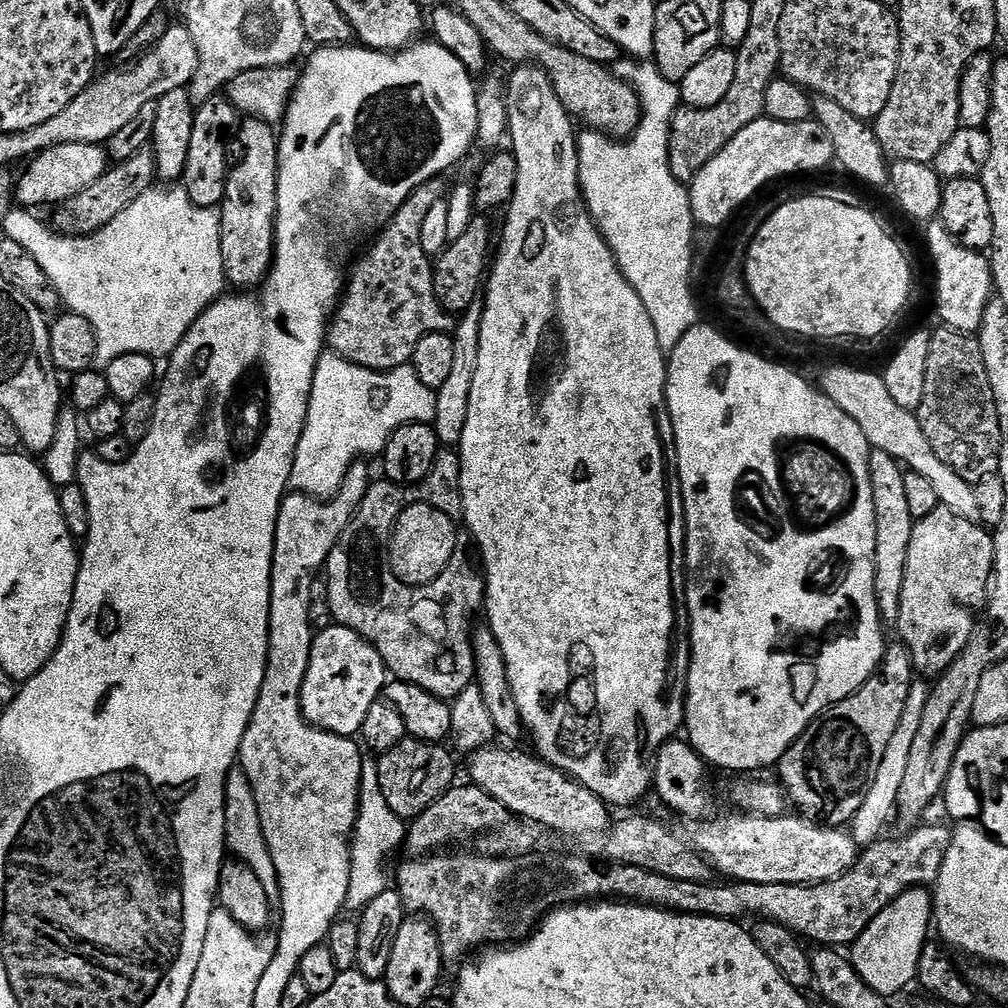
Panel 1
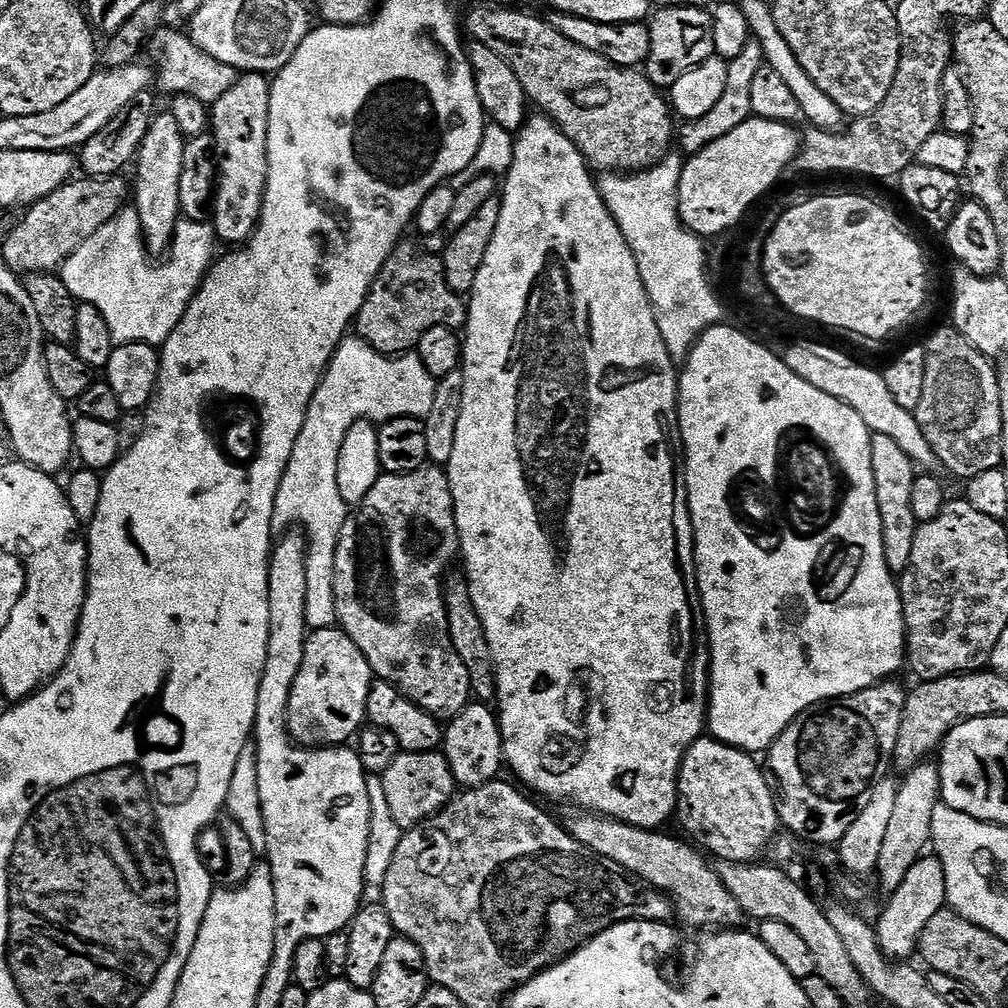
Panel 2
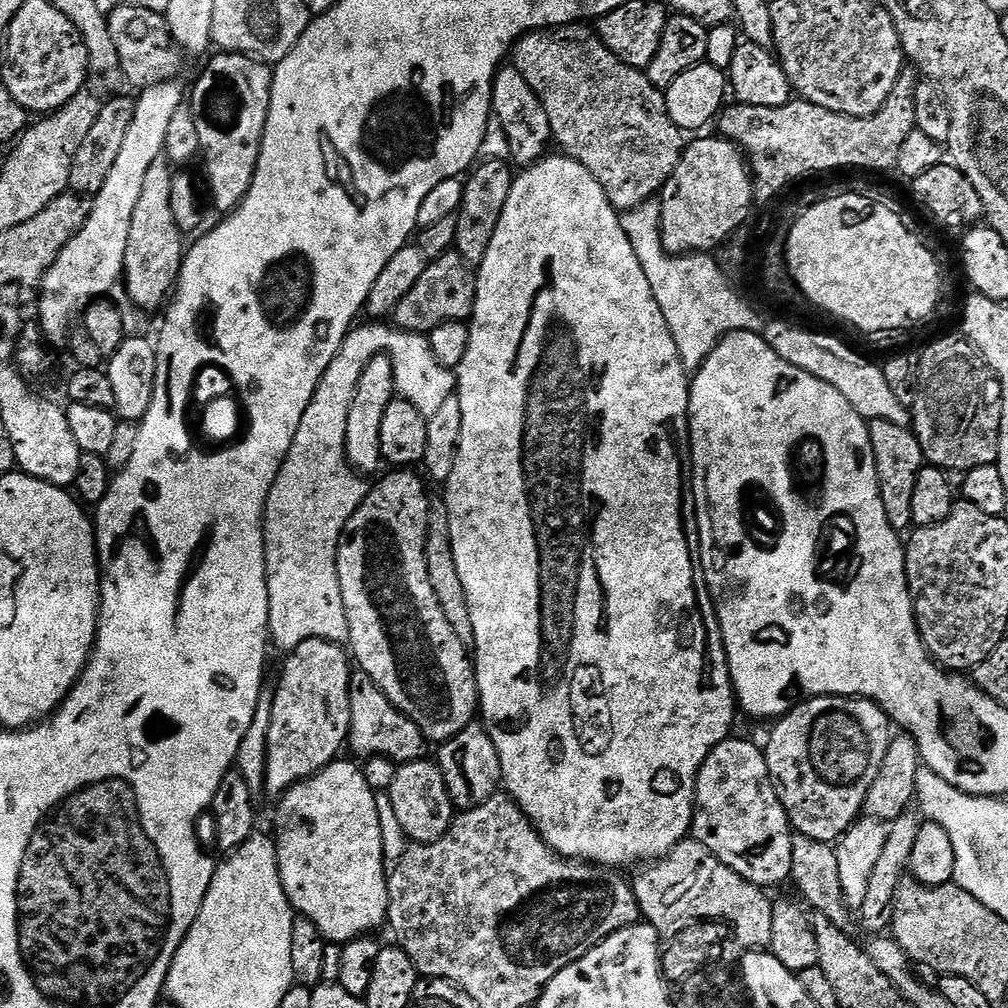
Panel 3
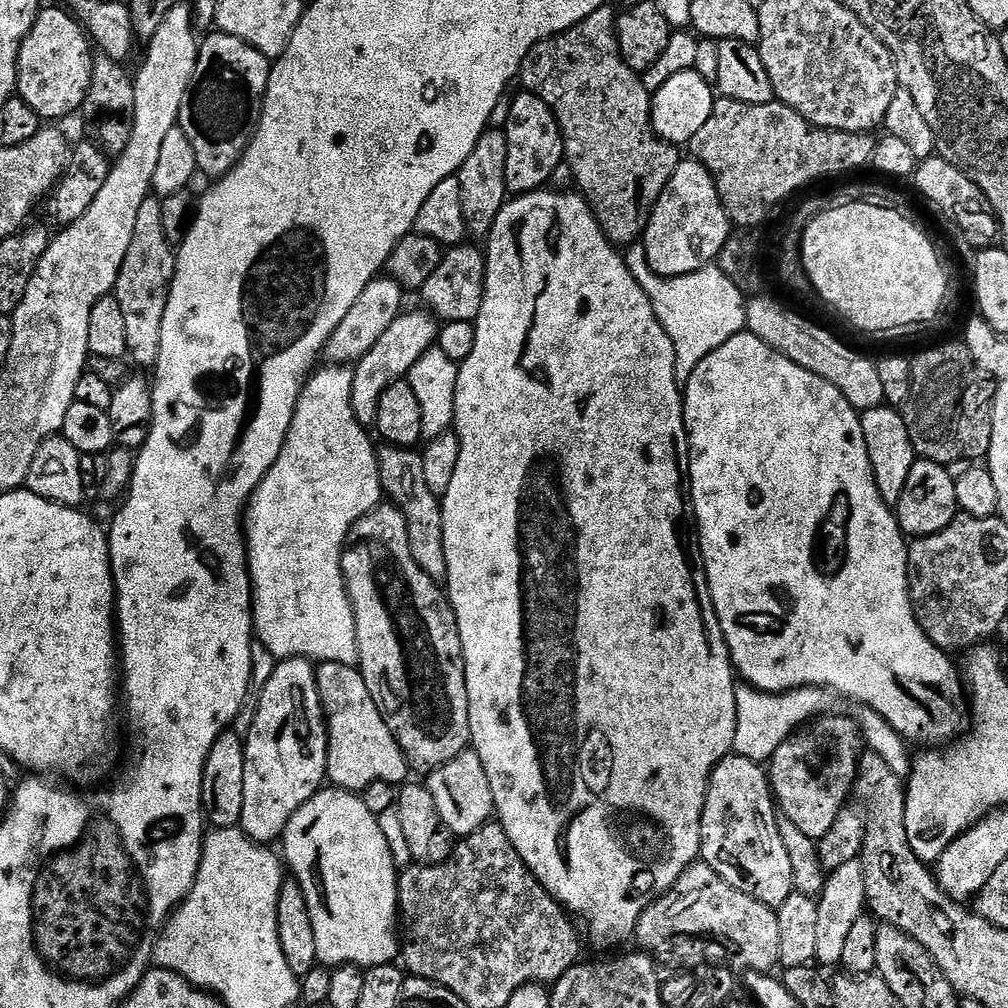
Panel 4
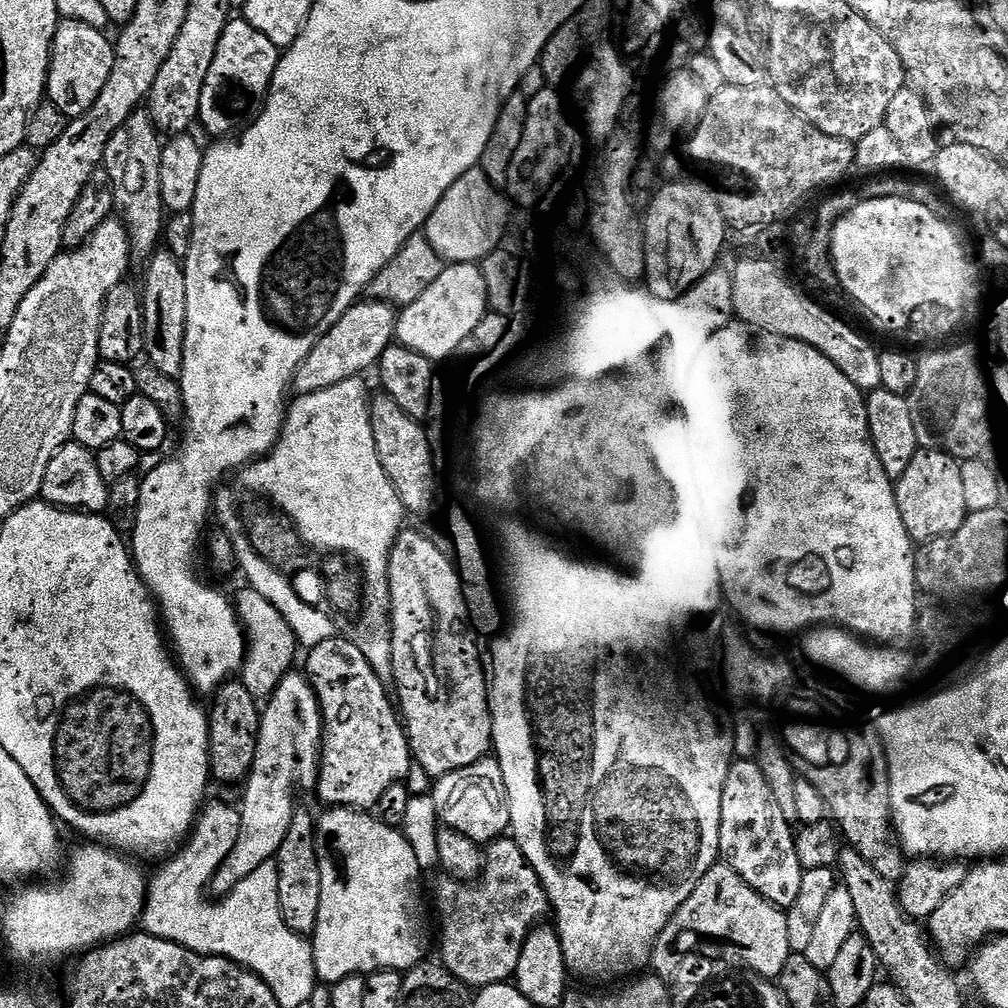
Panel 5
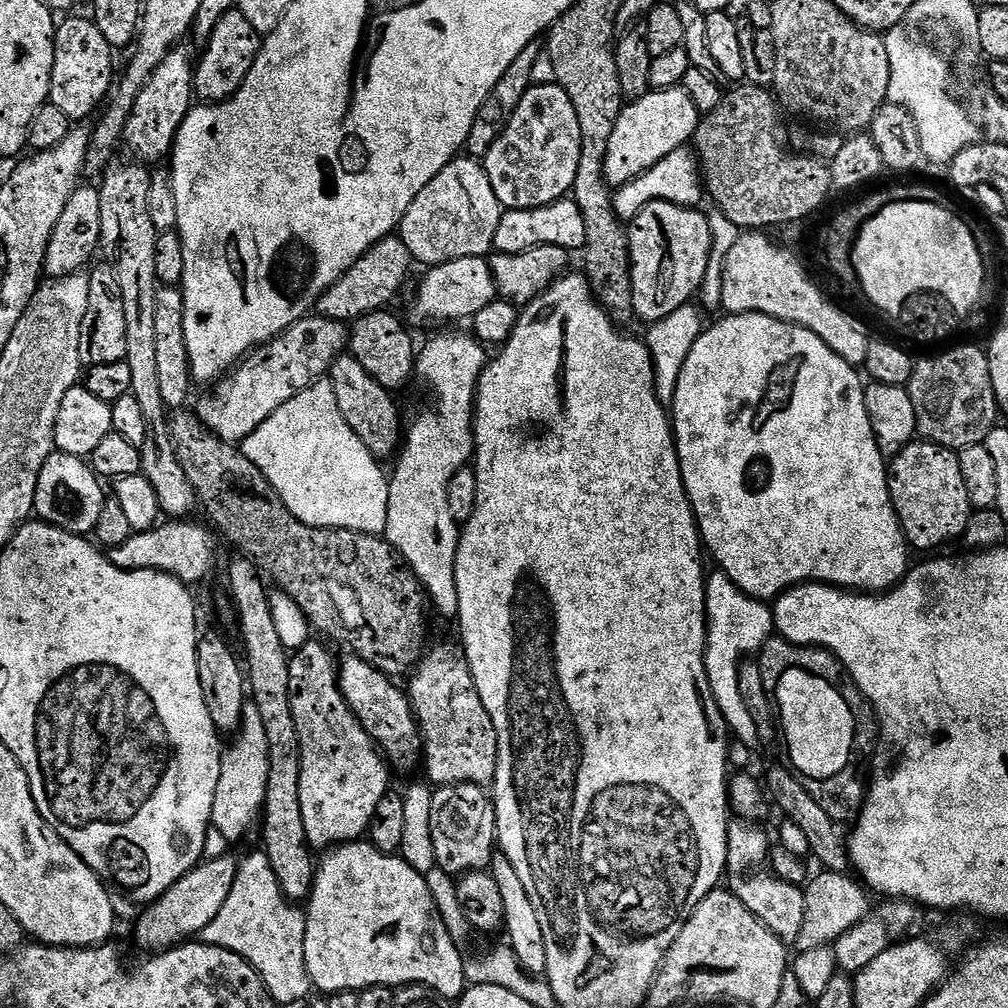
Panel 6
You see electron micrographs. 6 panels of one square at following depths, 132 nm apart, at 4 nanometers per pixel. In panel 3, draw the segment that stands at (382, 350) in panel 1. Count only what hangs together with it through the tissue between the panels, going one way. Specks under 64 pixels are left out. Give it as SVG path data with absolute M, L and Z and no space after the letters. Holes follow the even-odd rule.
M453 250L429 263L422 278L414 282L414 290L410 290L410 294L406 294L402 302L398 302L394 313L394 324L406 332L427 334L442 322L467 321L471 317L475 301L476 272Z

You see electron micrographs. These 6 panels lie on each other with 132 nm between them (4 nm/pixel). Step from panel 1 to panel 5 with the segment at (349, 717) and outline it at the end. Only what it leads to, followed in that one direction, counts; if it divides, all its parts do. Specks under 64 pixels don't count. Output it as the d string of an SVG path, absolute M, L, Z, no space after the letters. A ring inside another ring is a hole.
M294 671L276 681L268 696L272 696L268 705L263 706L259 713L255 752L243 785L244 797L238 803L238 840L234 850L230 850L228 857L220 863L214 877L215 883L220 883L225 893L233 892L247 875L275 857L294 819L292 811L296 808L296 779L300 776L300 768L315 769L320 758L320 707L307 677Z

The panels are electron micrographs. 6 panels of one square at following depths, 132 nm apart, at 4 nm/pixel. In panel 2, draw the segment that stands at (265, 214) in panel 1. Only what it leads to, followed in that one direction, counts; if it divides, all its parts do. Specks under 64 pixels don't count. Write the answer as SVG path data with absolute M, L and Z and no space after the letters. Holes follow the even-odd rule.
M244 72L237 75L234 86L218 98L210 106L210 135L214 141L214 148L224 157L218 160L218 183L212 206L213 217L210 221L216 239L221 245L243 246L252 237L252 231L258 226L262 206L264 205L264 191L268 181L268 127L270 126L270 90L272 85L269 77L262 72Z

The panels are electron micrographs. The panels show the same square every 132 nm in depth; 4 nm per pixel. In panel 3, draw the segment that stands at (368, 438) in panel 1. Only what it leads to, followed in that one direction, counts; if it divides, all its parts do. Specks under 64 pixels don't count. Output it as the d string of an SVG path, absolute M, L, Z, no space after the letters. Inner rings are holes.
M367 322L353 327L346 334L338 354L334 354L334 362L326 366L326 374L318 382L318 390L314 390L314 398L310 398L310 406L306 406L306 414L302 414L302 422L298 422L298 434L294 434L294 442L276 475L274 486L264 504L264 561L268 575L268 635L271 643L281 648L284 654L296 649L307 640L328 640L331 644L343 645L348 638L346 622L346 606L342 602L342 590L336 565L336 551L340 545L340 536L344 532L346 522L364 504L368 497L369 485L363 484L361 477L350 467L344 455L344 439L346 438L346 418L350 414L350 402L354 402L354 390L358 390L358 378L362 378L362 370L375 356L387 354L400 374L404 372L404 352L416 352L416 396L414 402L423 413L430 406L442 406L446 398L454 395L456 390L456 372L440 365L438 358L430 350L427 335L419 332L406 332L384 322Z

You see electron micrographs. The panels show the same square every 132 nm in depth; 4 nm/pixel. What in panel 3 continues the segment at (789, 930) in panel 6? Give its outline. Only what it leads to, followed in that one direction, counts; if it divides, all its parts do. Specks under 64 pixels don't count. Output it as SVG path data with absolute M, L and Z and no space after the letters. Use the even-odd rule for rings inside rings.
M729 738L721 742L706 758L706 762L696 775L696 797L692 807L691 835L706 850L710 850L734 874L746 882L757 884L760 888L771 890L775 884L788 884L792 875L793 831L788 823L788 815L774 794L770 782L770 770L766 766L761 745L751 744L748 740Z

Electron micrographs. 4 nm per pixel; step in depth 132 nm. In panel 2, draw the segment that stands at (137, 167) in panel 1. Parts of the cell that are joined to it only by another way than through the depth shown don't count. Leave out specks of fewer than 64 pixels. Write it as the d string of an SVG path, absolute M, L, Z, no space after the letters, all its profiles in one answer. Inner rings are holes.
M89 176L73 178L46 198L31 205L20 225L4 240L2 259L17 274L55 273L106 222L113 220L125 207L130 196L130 184L119 176Z

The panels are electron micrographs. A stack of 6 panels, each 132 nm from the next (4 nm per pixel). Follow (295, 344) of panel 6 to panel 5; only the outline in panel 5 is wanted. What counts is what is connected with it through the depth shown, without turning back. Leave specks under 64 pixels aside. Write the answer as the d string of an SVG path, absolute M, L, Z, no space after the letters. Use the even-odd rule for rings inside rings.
M371 298L365 301L365 304L350 305L332 325L329 323L319 333L321 336L316 341L311 341L310 347L291 373L290 388L292 386L293 393L326 390L326 386L359 377L363 368L371 369L375 365L381 352L393 339L397 313L391 304Z

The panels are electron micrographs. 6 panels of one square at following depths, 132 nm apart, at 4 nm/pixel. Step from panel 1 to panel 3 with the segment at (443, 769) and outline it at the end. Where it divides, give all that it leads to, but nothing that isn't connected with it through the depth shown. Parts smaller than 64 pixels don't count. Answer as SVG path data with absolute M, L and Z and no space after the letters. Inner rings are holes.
M411 760L408 764L399 765L394 782L387 790L390 806L394 806L394 815L398 817L398 826L402 826L405 837L412 844L438 842L454 819L454 805L446 790L439 763L432 761L431 764L430 760Z

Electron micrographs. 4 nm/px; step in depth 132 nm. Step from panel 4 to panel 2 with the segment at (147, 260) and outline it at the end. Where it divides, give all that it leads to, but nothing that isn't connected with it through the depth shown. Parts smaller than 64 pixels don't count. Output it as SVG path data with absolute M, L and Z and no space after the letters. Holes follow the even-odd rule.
M171 110L157 111L152 117L146 138L142 138L142 146L134 161L134 169L136 168L134 207L140 219L144 249L152 258L163 257L171 248L172 239L176 233L176 223L182 218L178 202L178 186L182 183L182 158L185 143L186 138L178 126L178 118L174 118Z

